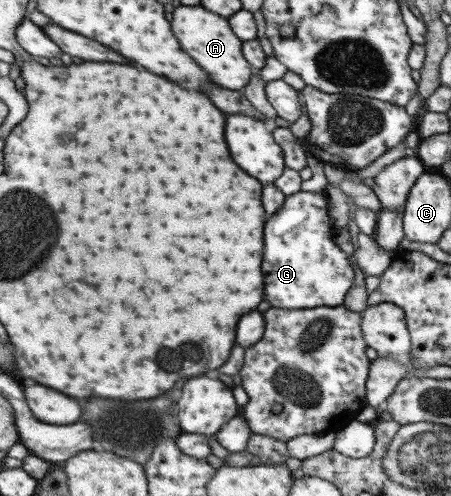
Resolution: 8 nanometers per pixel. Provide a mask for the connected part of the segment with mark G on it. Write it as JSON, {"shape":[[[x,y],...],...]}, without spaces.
{"shape":[[[300,190],[294,195],[286,196],[285,202],[272,219],[268,219],[264,227],[264,299],[272,307],[282,309],[304,309],[311,307],[336,307],[344,303],[345,295],[355,280],[356,266],[351,256],[348,256],[334,242],[336,228],[331,222],[328,202],[325,192],[308,192]]]}

